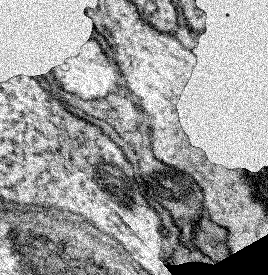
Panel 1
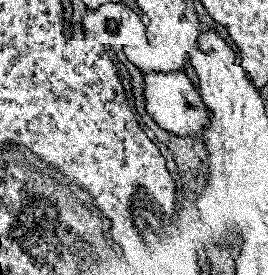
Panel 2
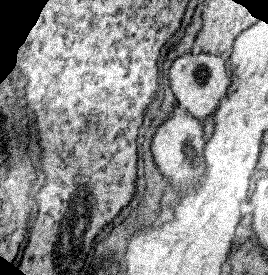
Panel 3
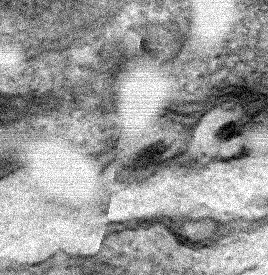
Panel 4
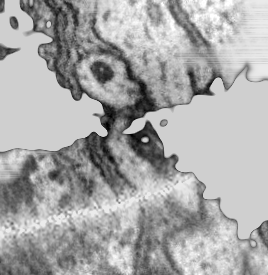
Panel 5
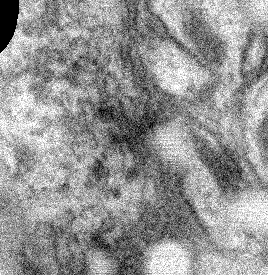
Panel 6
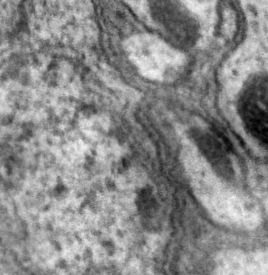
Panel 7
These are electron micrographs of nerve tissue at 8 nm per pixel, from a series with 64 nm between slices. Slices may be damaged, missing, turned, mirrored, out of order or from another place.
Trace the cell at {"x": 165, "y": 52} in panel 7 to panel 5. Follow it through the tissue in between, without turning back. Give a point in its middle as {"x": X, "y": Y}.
{"x": 102, "y": 75}

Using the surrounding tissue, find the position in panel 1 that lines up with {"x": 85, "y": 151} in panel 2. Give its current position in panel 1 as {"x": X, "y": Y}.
{"x": 59, "y": 186}

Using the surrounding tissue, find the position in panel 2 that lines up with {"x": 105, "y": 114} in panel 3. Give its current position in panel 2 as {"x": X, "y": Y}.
{"x": 108, "y": 131}

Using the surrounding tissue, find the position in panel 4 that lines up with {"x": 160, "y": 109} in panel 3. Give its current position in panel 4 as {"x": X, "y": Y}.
{"x": 185, "y": 104}

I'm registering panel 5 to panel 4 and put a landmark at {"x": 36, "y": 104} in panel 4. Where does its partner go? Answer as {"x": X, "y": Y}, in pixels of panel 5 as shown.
{"x": 97, "y": 251}

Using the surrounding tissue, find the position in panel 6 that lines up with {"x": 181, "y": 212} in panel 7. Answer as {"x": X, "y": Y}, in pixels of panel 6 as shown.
{"x": 181, "y": 230}

